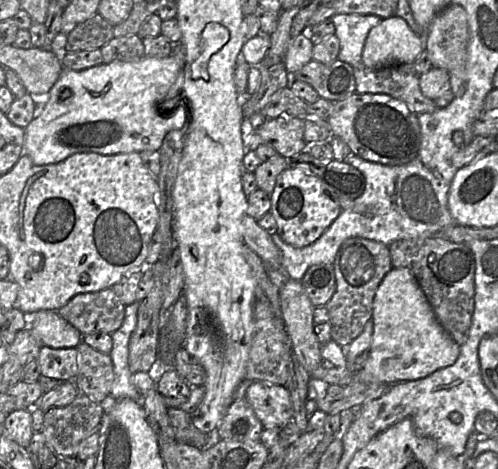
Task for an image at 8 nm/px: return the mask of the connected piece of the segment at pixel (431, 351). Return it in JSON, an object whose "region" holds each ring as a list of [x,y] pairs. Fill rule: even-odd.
{"region":[[[392,268],[386,274],[374,297],[371,320],[374,331],[363,368],[352,373],[348,368],[320,365],[310,374],[311,378],[338,386],[353,382],[395,384],[422,379],[451,366],[460,354],[460,346],[441,326],[419,283],[407,268]]]}

